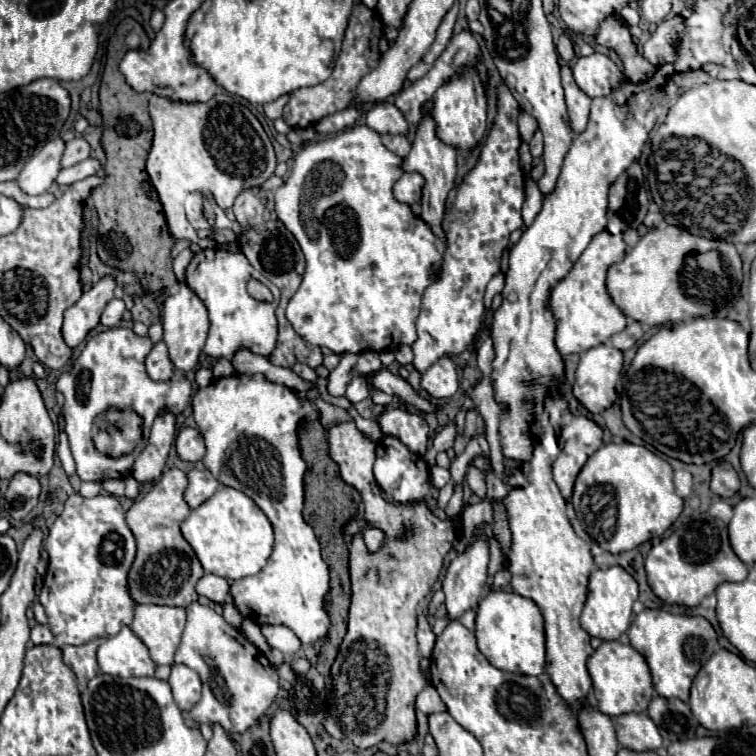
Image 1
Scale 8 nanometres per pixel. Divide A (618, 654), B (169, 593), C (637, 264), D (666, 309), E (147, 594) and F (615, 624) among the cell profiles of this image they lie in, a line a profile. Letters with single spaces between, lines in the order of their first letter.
A
B E
C D
F

